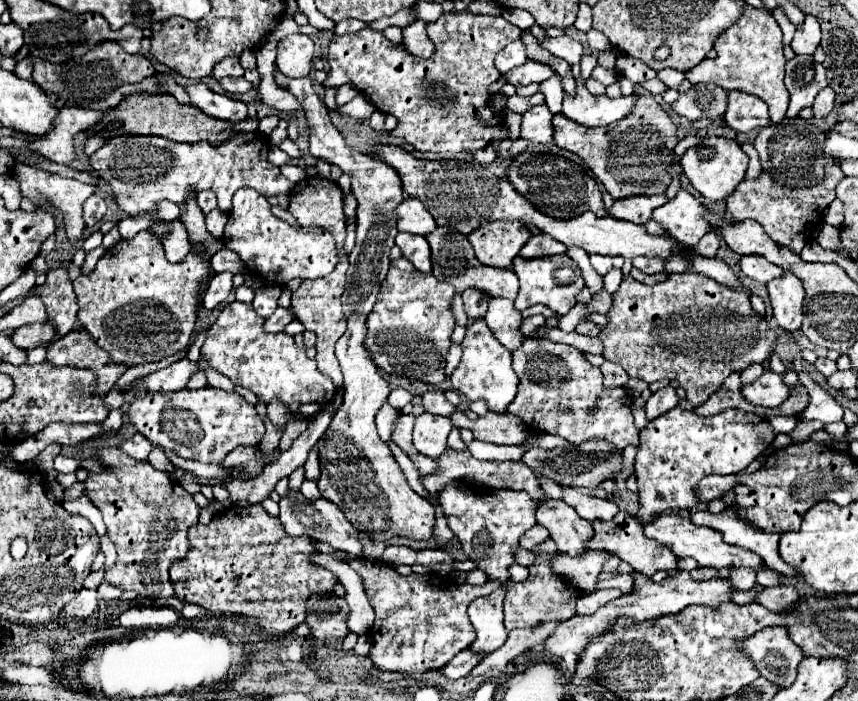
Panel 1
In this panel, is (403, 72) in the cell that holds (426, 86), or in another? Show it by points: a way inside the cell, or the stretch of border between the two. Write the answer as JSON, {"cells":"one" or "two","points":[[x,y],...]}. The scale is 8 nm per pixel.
{"cells":"one","points":[[415,80]]}

